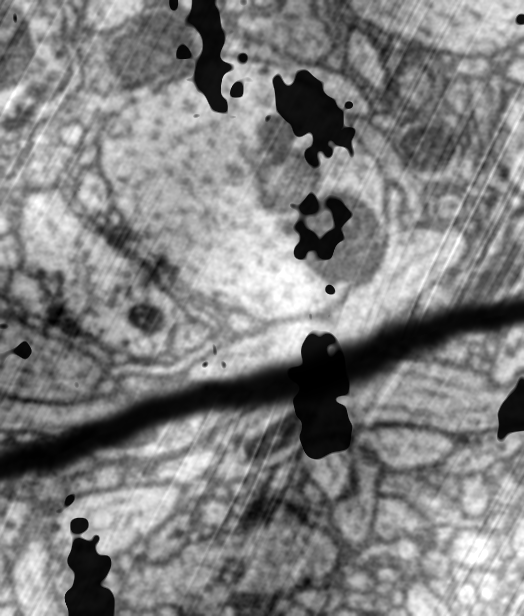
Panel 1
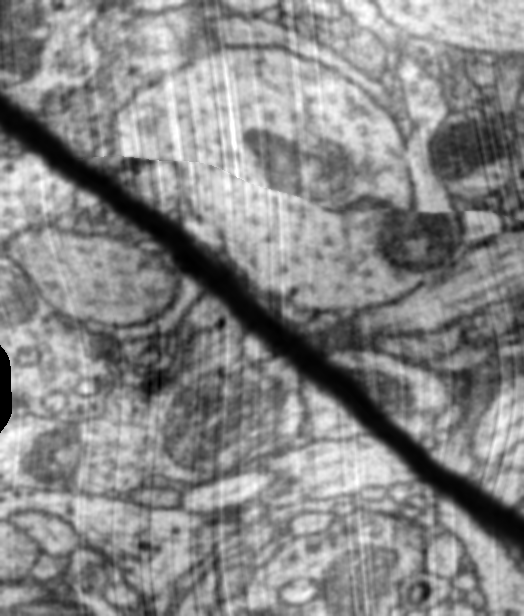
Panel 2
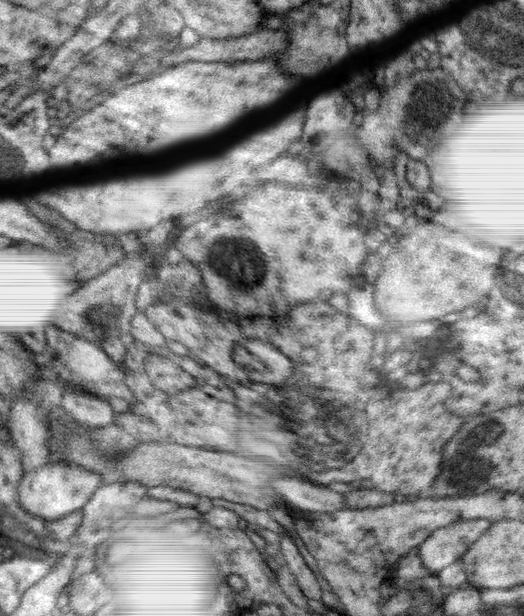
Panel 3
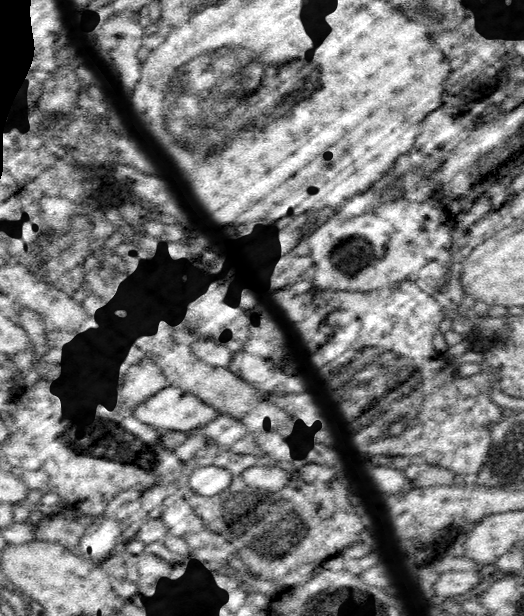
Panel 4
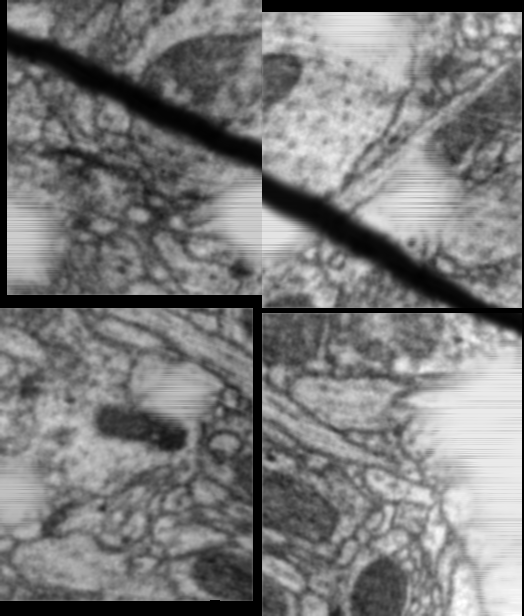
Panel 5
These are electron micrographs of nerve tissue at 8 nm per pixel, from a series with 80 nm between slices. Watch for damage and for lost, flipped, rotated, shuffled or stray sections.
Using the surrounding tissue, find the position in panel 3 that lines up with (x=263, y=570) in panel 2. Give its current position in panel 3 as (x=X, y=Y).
(x=260, y=561)

